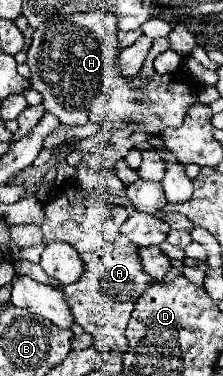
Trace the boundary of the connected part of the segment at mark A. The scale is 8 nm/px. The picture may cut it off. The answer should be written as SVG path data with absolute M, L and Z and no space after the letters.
M74 184L59 190L59 194L45 204L45 224L41 224L45 244L67 242L85 262L81 280L71 286L63 286L63 292L75 322L93 336L93 346L101 354L115 350L125 354L129 350L125 338L129 316L137 298L147 290L147 286L153 284L153 278L141 268L137 246L119 232L119 226L127 220L127 216L125 208L105 208L101 200L95 200L95 196Z

